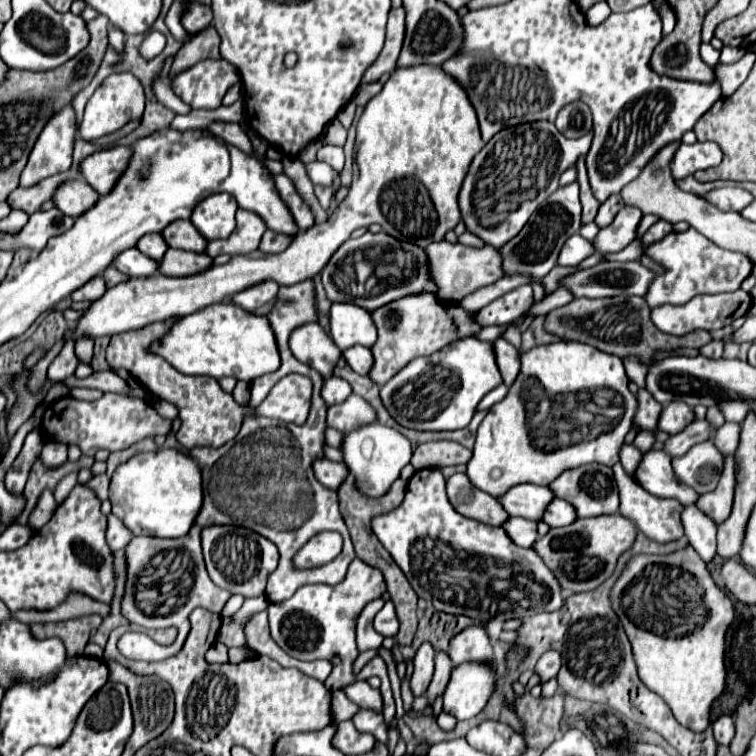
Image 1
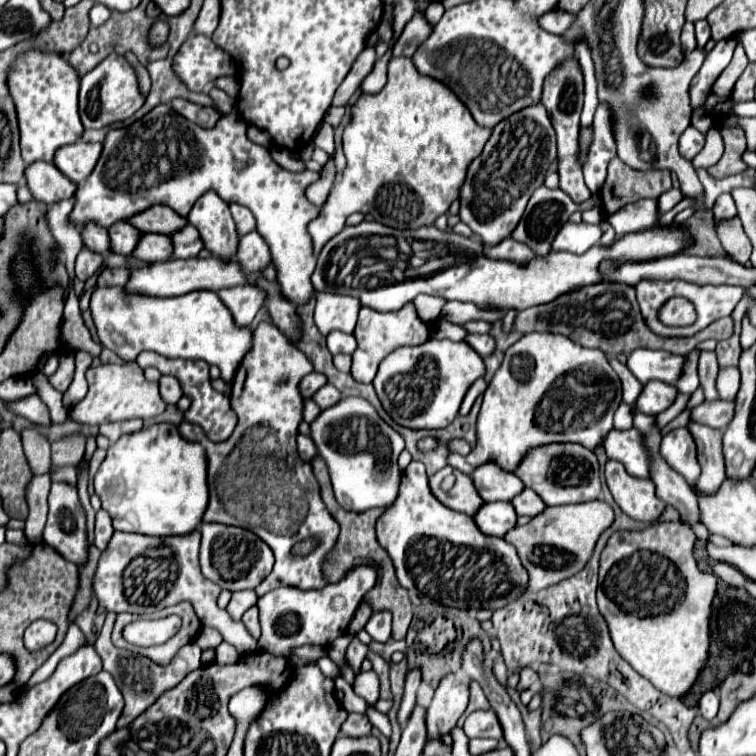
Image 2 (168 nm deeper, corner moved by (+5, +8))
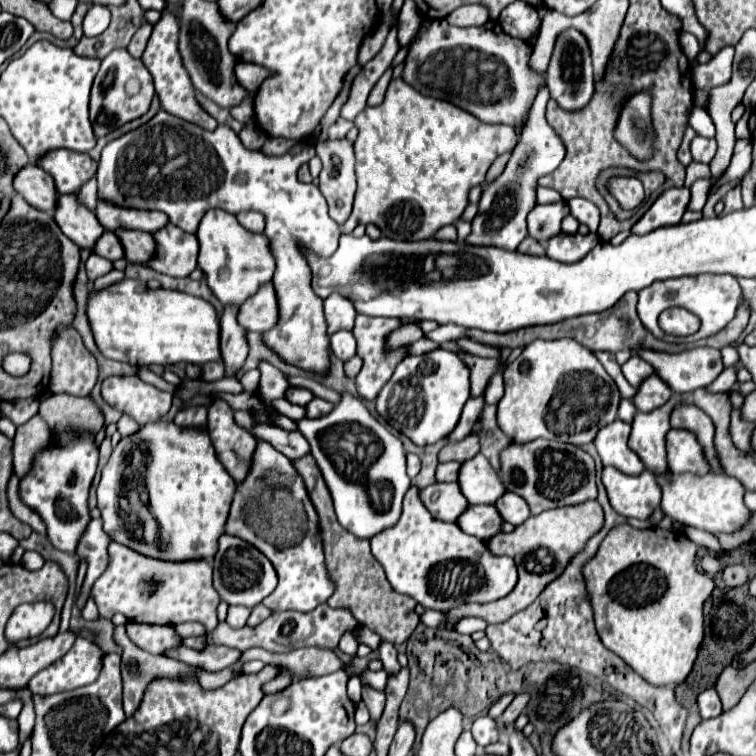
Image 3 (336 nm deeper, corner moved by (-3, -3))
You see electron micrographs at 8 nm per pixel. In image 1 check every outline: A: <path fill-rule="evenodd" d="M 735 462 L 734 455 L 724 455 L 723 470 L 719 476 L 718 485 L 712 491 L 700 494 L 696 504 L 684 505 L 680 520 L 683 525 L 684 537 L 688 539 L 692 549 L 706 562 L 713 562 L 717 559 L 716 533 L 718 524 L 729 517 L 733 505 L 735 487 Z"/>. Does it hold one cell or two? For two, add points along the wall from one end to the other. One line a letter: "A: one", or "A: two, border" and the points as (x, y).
A: two, border (696, 503), (706, 513), (717, 524)

